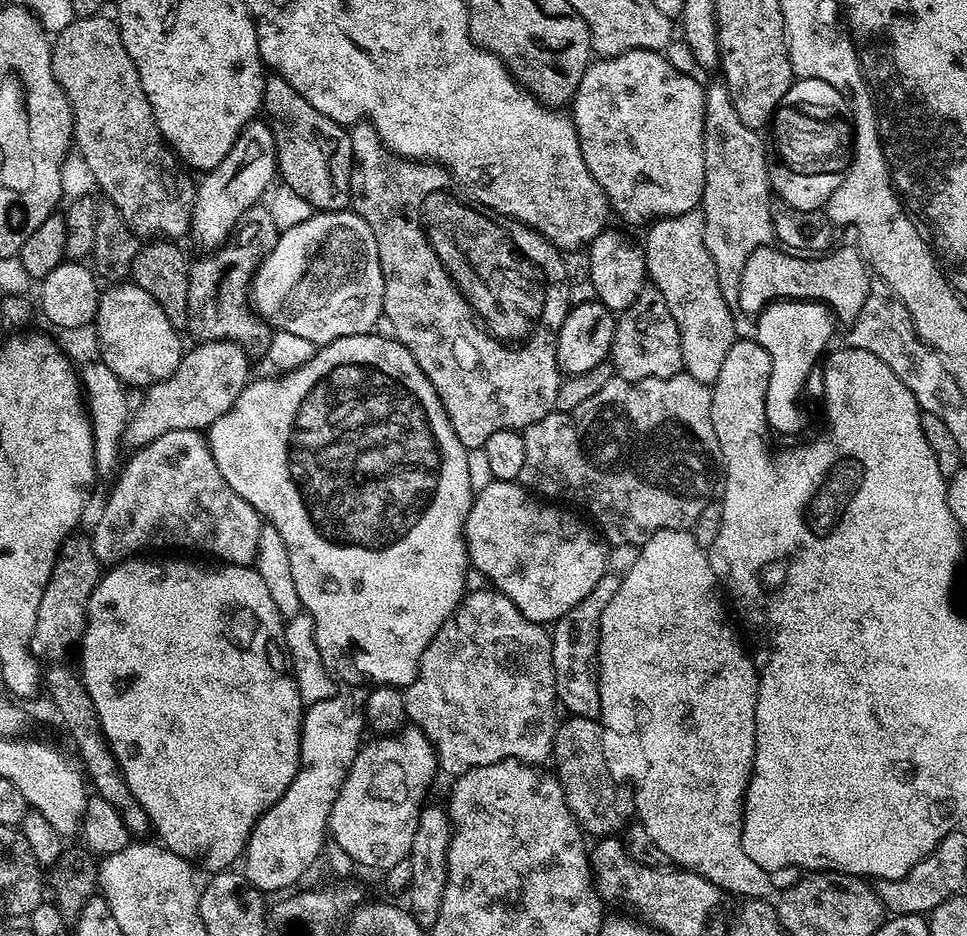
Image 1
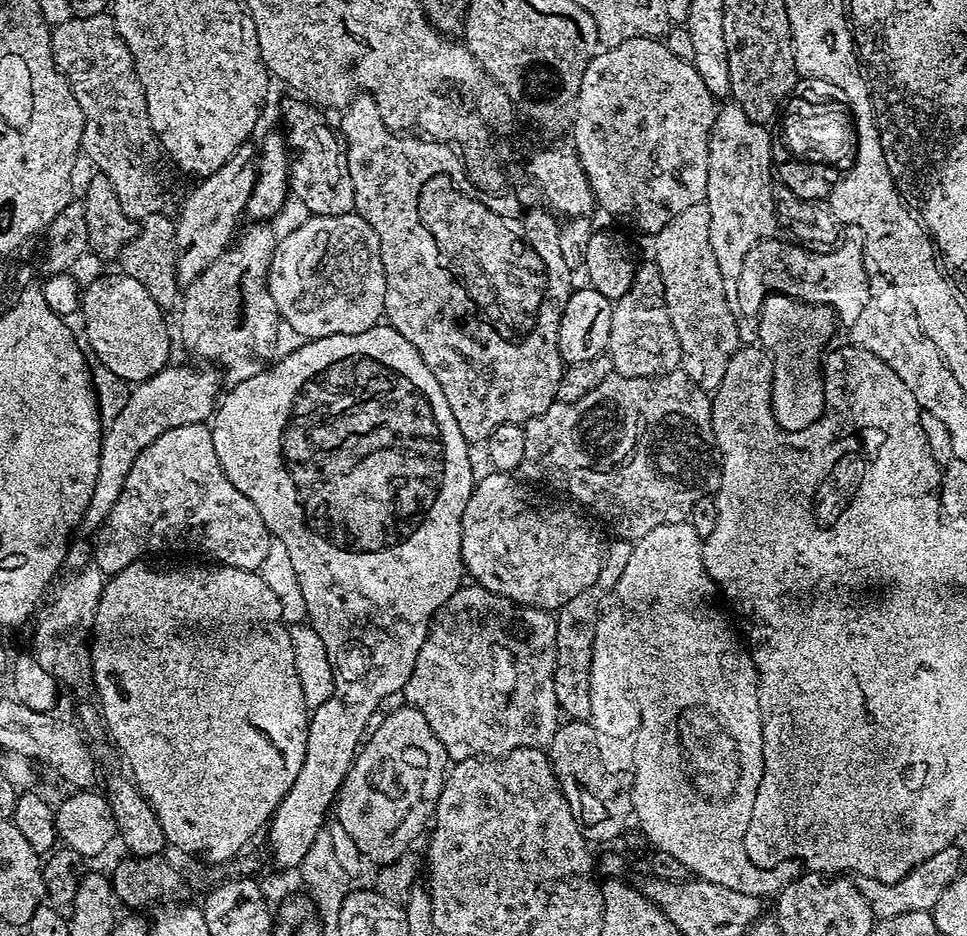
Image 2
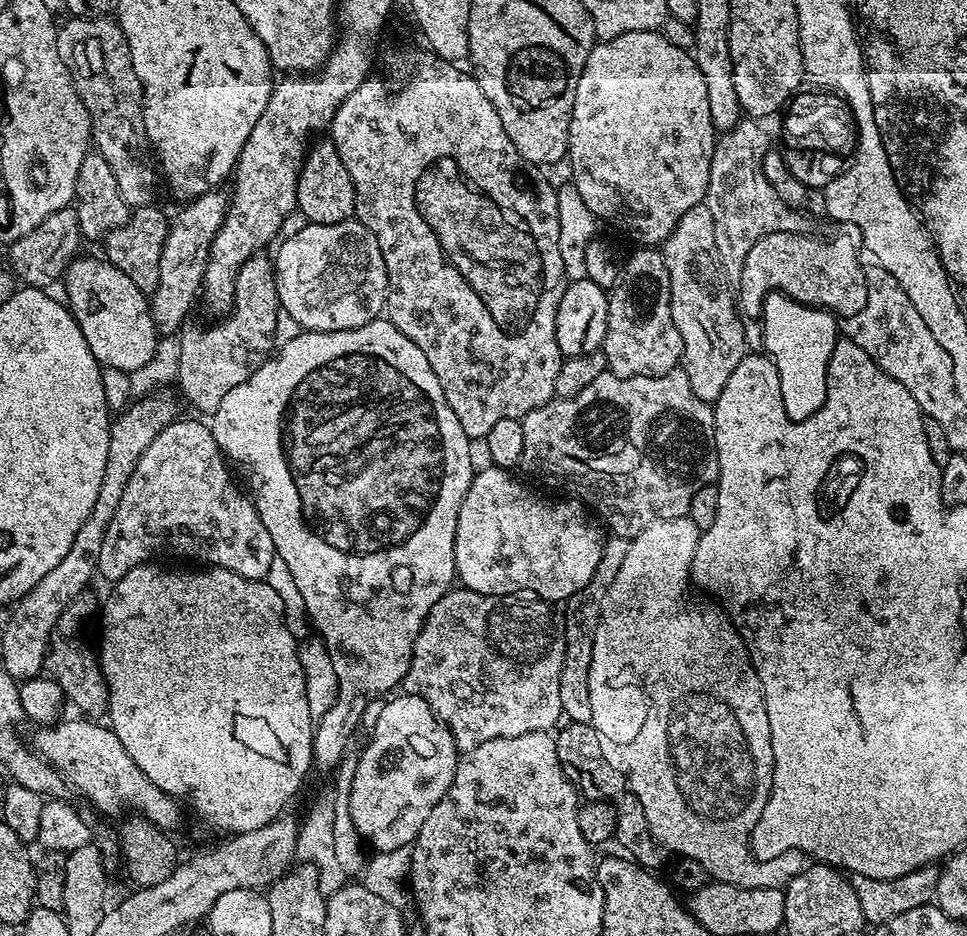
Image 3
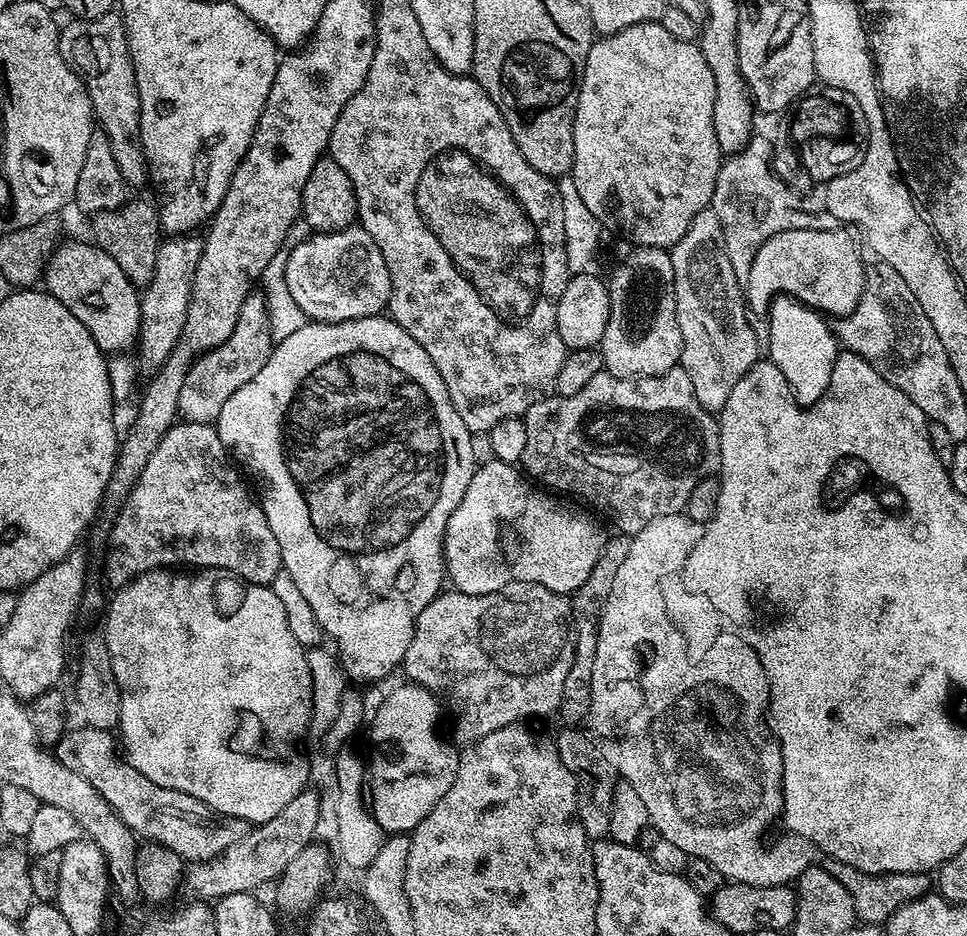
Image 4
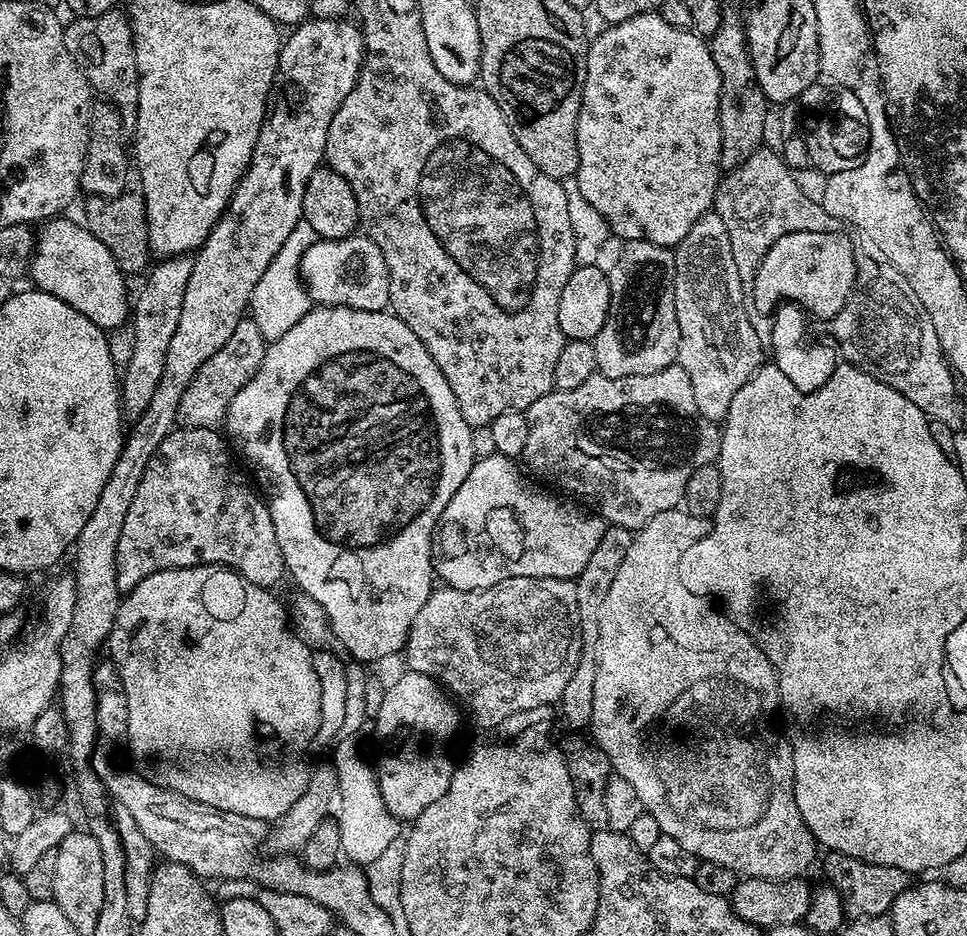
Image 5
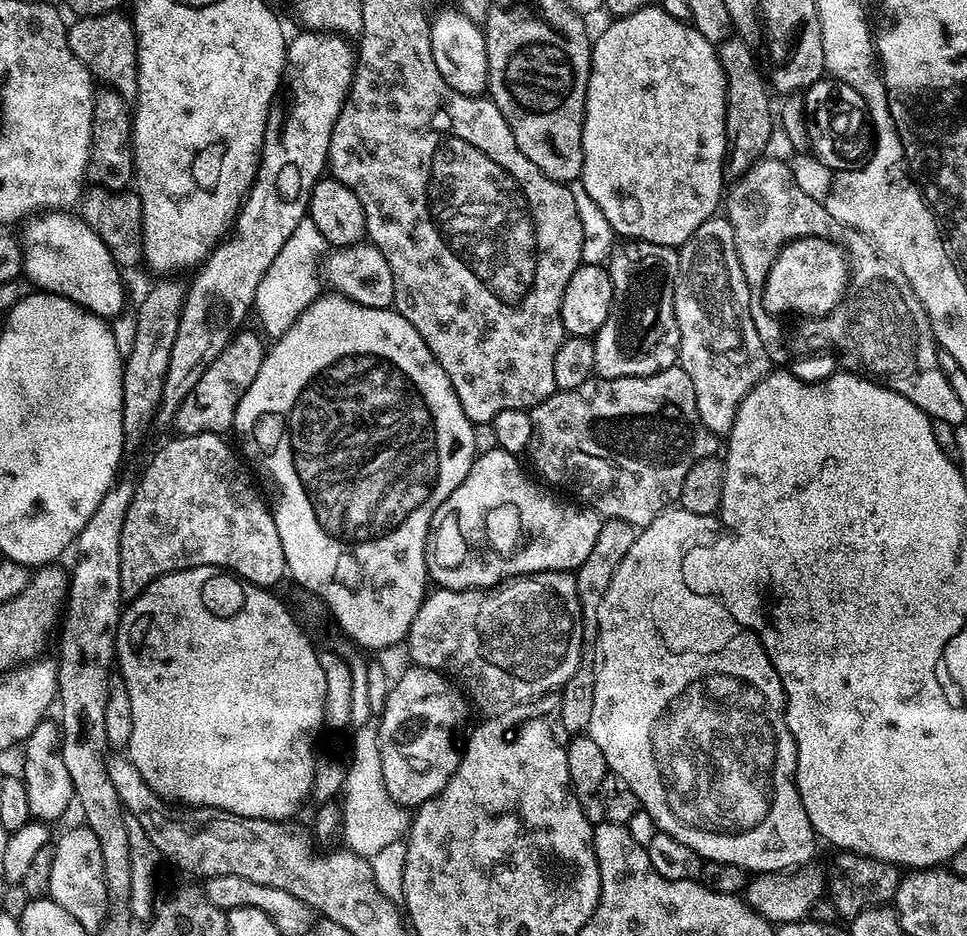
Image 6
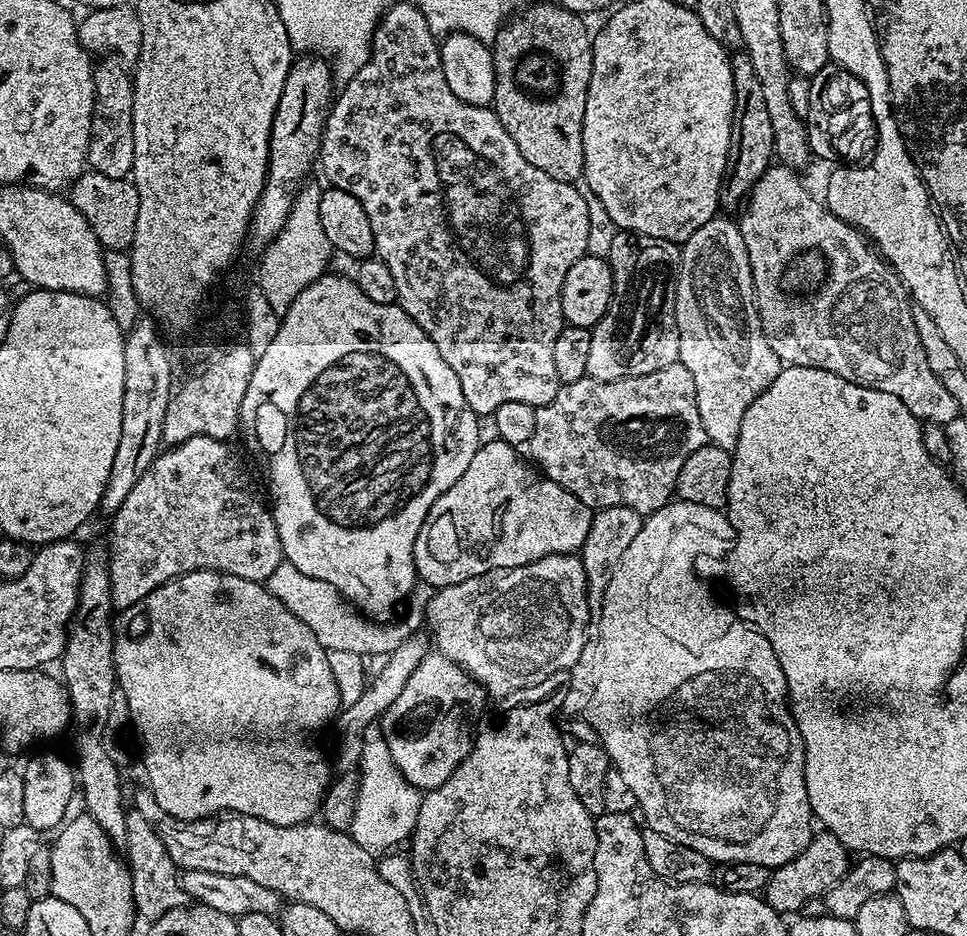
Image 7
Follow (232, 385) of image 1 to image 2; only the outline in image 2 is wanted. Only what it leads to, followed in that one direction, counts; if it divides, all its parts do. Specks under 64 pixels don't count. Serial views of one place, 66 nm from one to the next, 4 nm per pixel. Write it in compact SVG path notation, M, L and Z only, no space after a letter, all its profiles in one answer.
M169 366L148 380L139 381L129 391L126 407L118 413L118 418L107 421L103 429L98 478L90 506L86 506L86 514L80 522L81 533L96 532L107 525L114 502L118 502L126 486L126 474L130 474L130 466L134 466L138 454L142 454L142 450L146 450L154 438L166 434L166 430L174 430L174 426L203 424L215 413L222 392L222 376L219 371L214 371L210 366L204 366L204 369Z

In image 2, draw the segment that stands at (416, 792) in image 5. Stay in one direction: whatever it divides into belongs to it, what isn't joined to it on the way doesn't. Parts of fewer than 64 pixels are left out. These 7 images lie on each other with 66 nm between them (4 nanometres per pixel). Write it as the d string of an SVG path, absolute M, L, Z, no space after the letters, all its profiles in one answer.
M403 707L394 709L380 725L377 723L371 729L370 735L363 741L360 751L356 754L352 769L342 782L334 805L334 820L336 816L338 828L354 840L360 855L369 861L372 859L373 865L376 866L394 862L411 849L408 847L420 835L421 837L425 835L433 819L444 778L450 767L446 750L442 742L438 742L434 730L430 730L430 722L422 718L417 708Z

